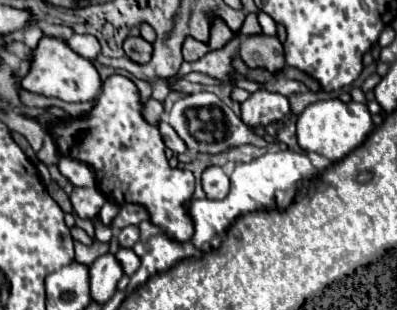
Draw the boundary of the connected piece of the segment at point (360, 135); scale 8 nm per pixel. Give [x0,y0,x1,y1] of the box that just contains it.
[297,99,373,161]

